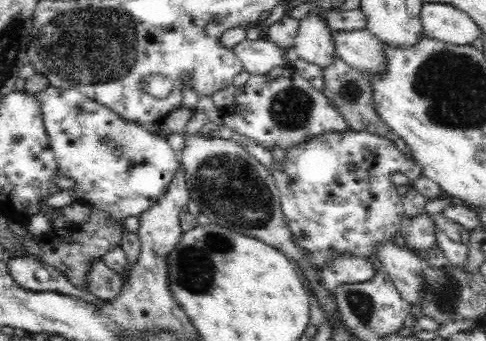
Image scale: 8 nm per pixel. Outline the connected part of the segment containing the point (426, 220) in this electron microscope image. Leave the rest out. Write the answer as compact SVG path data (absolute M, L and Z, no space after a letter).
M422 213L414 217L404 216L401 230L406 246L418 254L423 250L430 251L436 244L436 220L432 216Z

